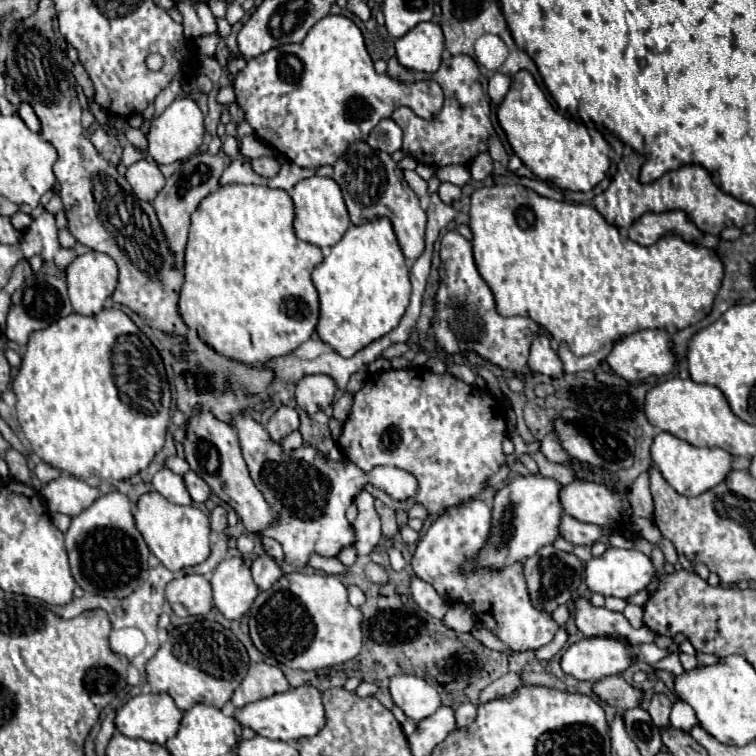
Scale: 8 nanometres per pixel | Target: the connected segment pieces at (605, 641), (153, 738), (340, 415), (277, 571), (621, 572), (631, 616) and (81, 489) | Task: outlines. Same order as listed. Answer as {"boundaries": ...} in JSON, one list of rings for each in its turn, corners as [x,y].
{"boundaries":[[[[584,638],[572,644],[560,660],[566,674],[588,682],[598,682],[600,678],[620,674],[630,664],[630,646],[616,638]]],[[[138,694],[116,714],[116,730],[128,738],[166,744],[178,732],[182,712],[168,694]]],[[[344,392],[344,394],[334,402],[334,418],[340,420],[340,422],[344,422],[344,420],[348,418],[348,414],[350,414],[350,408],[352,408],[352,396]]],[[[256,556],[252,562],[252,578],[260,590],[268,590],[278,578],[282,578],[282,568],[270,556]]],[[[608,548],[602,556],[592,558],[586,564],[586,586],[592,592],[604,594],[604,596],[616,596],[616,598],[622,598],[622,600],[644,590],[654,576],[656,576],[656,570],[652,566],[652,560],[646,554],[642,554],[640,550],[634,550],[634,548],[630,548],[630,550]]],[[[628,604],[626,610],[624,610],[624,616],[626,616],[626,620],[628,620],[634,628],[640,628],[640,626],[642,626],[642,608],[640,608],[640,606]]],[[[62,474],[52,482],[44,484],[40,496],[50,512],[68,514],[70,518],[74,518],[76,514],[86,510],[100,496],[100,492],[84,480]]]]}

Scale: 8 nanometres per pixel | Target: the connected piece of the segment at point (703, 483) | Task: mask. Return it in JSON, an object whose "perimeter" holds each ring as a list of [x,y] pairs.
{"perimeter":[[[670,432],[656,434],[650,452],[652,452],[654,466],[662,472],[666,482],[682,496],[700,496],[702,492],[714,488],[716,484],[720,484],[726,478],[726,474],[730,472],[730,464],[732,464],[732,456],[726,450],[696,448],[696,446],[688,444],[686,440],[676,438]]]}

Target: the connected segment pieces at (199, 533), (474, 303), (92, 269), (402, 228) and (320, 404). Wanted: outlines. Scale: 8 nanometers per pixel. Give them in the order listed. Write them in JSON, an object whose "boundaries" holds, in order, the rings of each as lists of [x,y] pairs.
{"boundaries":[[[[158,492],[140,496],[136,504],[136,526],[144,536],[150,552],[172,572],[196,566],[210,556],[210,520],[196,506],[178,506]]],[[[456,230],[446,232],[440,240],[440,260],[446,276],[440,276],[440,288],[436,292],[436,312],[428,328],[428,338],[448,354],[474,352],[490,364],[514,372],[516,376],[536,376],[528,368],[528,354],[532,340],[540,334],[540,326],[530,318],[502,318],[496,312],[494,296],[488,284],[472,262],[472,244]]],[[[88,250],[66,268],[66,280],[74,312],[92,316],[104,308],[104,302],[116,290],[118,266],[108,254]]],[[[364,140],[348,146],[346,154],[334,162],[332,178],[342,190],[346,200],[346,208],[350,212],[350,220],[354,224],[364,224],[378,220],[382,216],[390,218],[400,248],[406,258],[416,260],[424,250],[424,228],[426,228],[426,212],[420,208],[418,196],[404,182],[404,174],[398,164],[380,150],[372,150]]],[[[324,374],[304,376],[296,384],[296,402],[308,414],[314,414],[330,406],[334,400],[334,394],[336,394],[336,384],[330,376],[324,376]]]]}

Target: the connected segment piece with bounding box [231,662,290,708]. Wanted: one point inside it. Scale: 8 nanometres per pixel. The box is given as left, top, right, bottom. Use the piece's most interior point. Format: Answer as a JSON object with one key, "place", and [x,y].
{"place":[262,680]}

